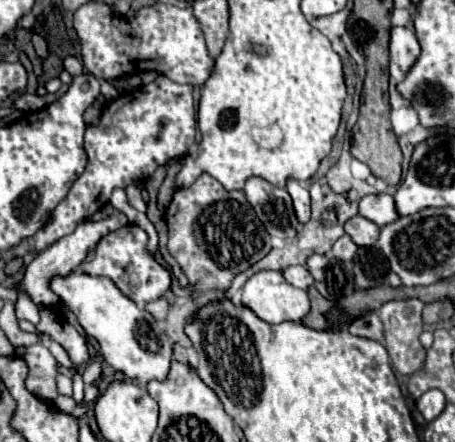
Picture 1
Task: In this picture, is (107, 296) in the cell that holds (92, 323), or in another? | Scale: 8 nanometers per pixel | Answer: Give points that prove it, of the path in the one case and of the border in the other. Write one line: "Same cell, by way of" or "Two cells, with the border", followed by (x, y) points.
Same cell, by way of (90, 312)

